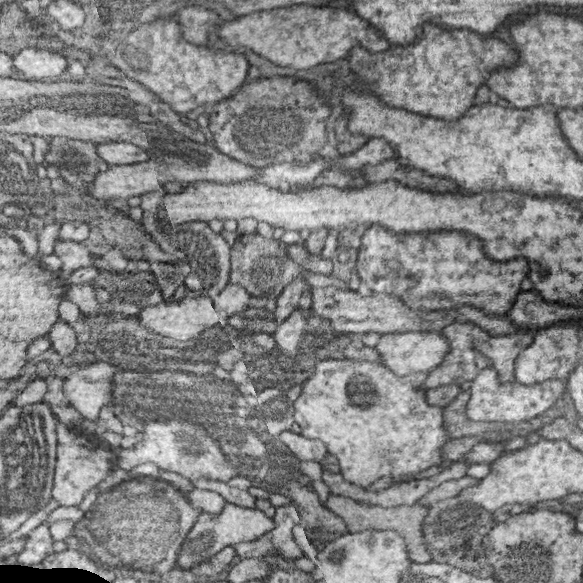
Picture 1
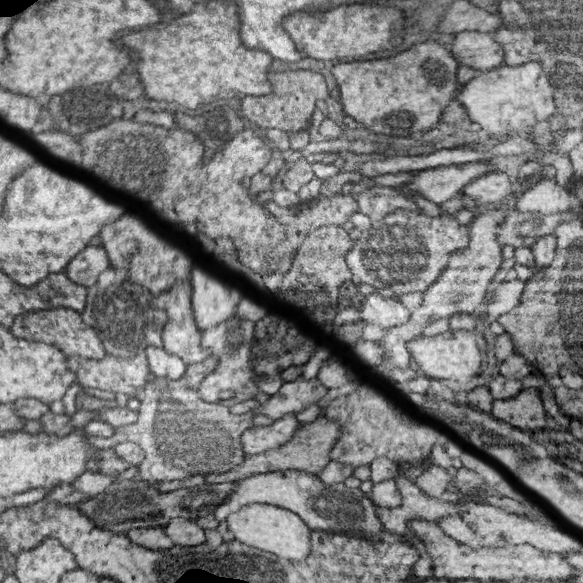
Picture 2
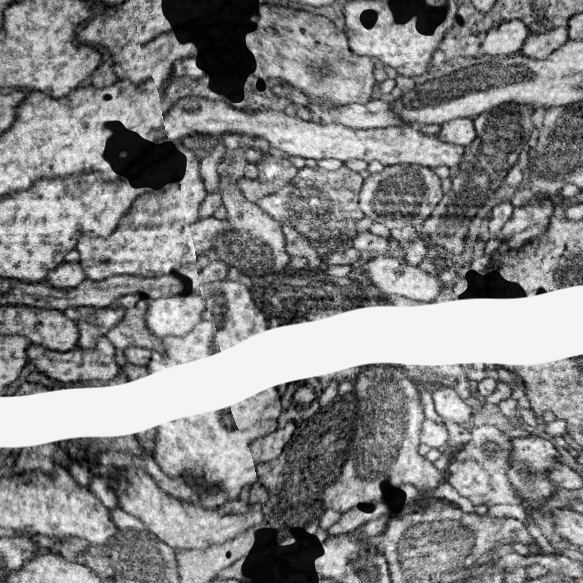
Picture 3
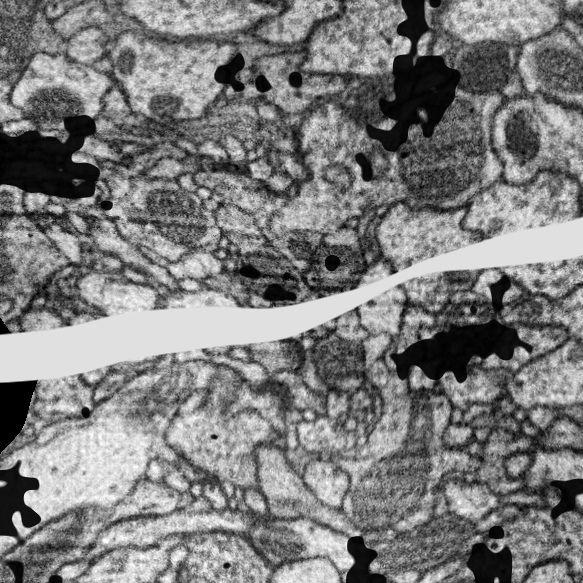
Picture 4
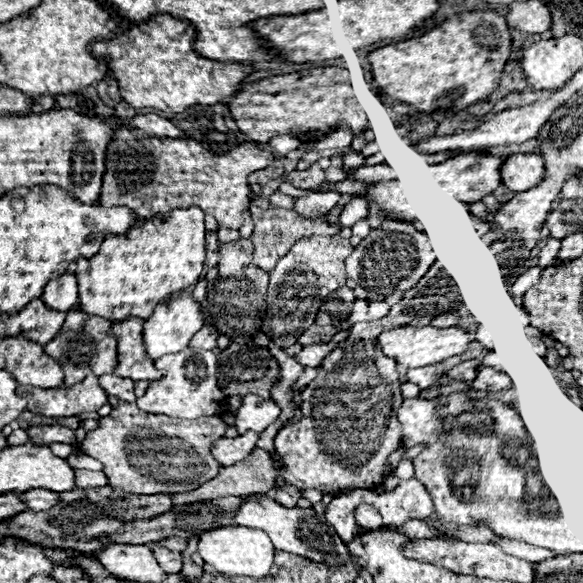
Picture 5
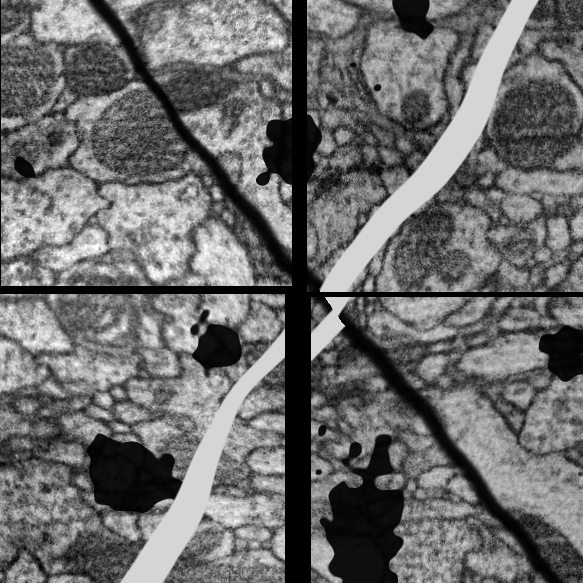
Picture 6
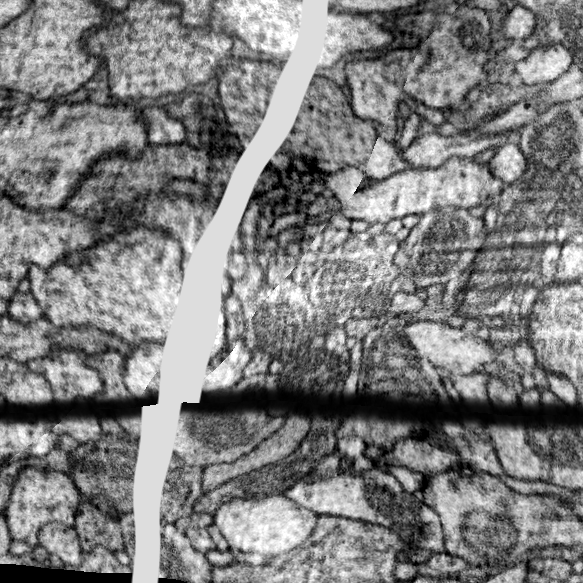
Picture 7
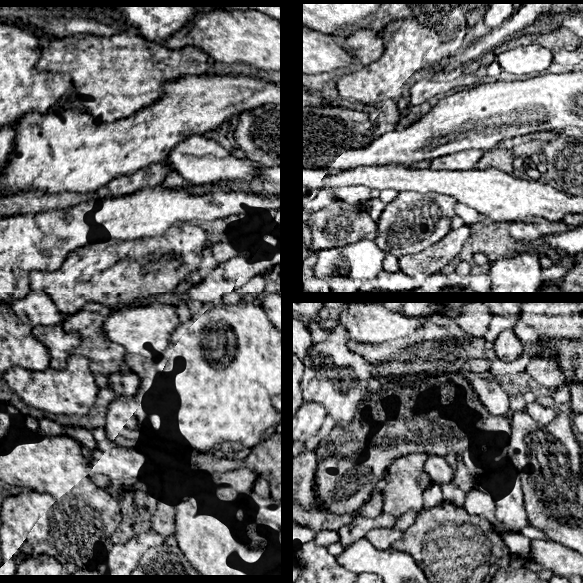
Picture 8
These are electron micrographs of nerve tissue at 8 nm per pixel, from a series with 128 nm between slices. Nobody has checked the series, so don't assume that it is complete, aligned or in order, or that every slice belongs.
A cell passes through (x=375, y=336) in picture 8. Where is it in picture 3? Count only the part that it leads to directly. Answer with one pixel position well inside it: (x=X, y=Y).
(x=393, y=277)

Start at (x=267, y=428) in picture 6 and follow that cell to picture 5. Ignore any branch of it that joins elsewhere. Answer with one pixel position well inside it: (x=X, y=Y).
(x=257, y=412)

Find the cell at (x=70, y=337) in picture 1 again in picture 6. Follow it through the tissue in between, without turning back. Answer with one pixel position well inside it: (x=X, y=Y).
(x=563, y=415)

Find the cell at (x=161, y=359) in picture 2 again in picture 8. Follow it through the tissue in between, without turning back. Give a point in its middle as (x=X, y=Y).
(x=125, y=384)

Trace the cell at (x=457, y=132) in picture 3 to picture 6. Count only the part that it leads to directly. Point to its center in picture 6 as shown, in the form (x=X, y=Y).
(x=519, y=208)

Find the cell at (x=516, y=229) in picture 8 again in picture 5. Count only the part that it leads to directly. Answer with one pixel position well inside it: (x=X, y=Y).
(x=549, y=252)

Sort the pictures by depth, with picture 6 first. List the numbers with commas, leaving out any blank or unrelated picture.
6, 4, 2, 5, 7, 3, 1, 8

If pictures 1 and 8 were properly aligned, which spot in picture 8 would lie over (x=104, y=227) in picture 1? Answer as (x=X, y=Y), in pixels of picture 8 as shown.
(x=493, y=230)

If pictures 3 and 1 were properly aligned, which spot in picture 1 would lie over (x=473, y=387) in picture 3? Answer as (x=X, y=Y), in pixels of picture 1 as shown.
(x=79, y=352)

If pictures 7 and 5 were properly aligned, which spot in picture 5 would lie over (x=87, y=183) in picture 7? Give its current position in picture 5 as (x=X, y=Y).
(x=122, y=176)

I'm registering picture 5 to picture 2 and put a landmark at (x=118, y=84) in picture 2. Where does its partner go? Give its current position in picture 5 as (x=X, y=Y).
(x=108, y=83)

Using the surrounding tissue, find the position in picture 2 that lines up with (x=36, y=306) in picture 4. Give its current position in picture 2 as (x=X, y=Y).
(x=539, y=371)

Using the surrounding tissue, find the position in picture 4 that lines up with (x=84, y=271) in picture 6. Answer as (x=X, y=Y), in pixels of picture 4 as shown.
(x=481, y=306)

